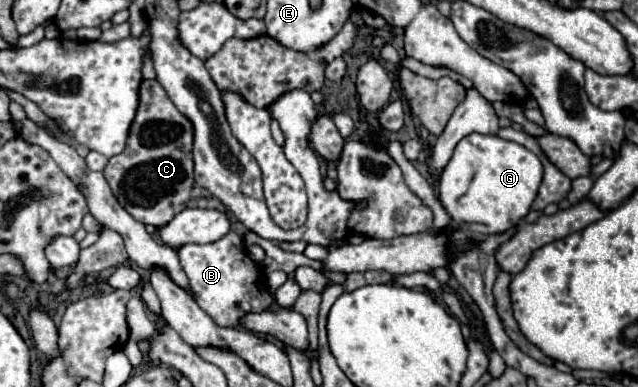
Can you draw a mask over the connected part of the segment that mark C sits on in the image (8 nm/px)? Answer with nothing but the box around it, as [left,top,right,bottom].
[103,79,193,227]

